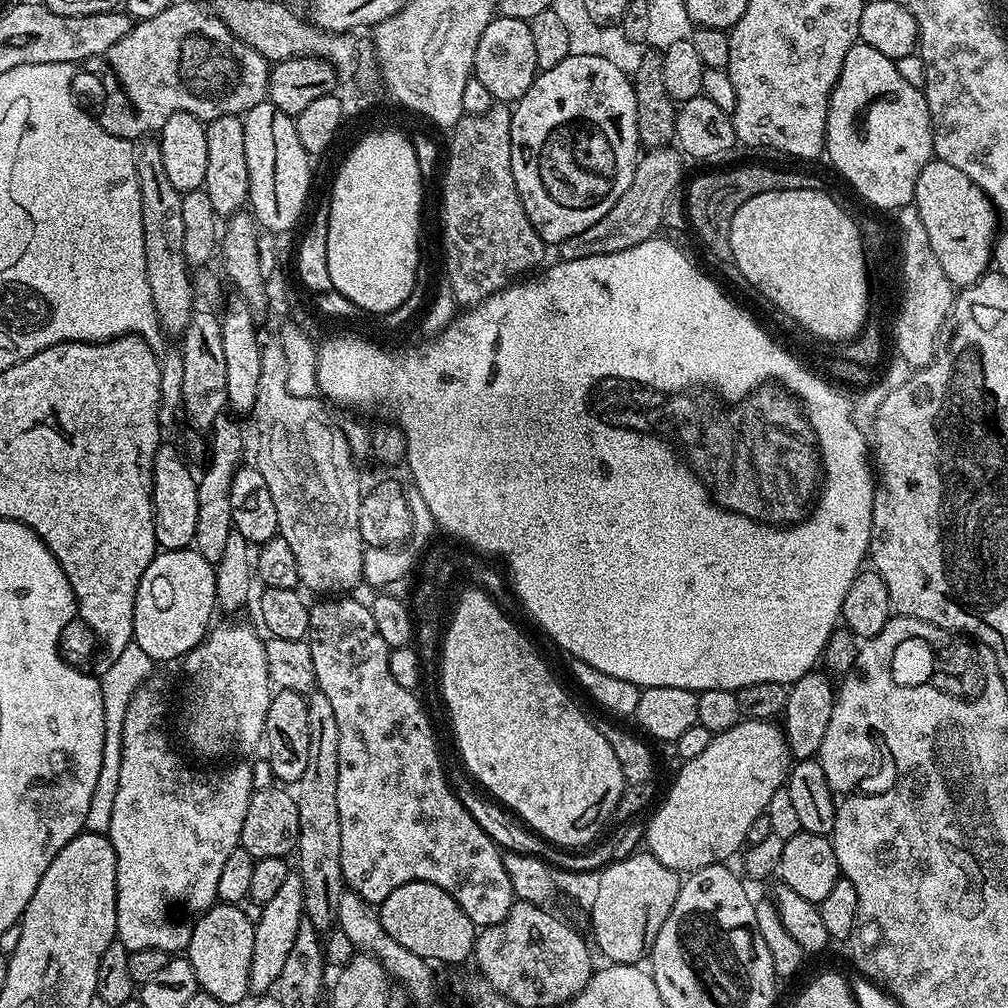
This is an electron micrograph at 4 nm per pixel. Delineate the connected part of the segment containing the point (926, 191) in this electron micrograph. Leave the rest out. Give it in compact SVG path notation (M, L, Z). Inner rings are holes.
M935 158L929 160L926 166L922 166L922 174L918 174L918 182L916 183L916 198L914 201L918 210L918 218L922 218L922 226L926 226L926 234L930 237L930 247L934 249L934 255L938 257L938 262L942 266L942 270L946 273L946 278L953 286L967 286L981 280L985 272L989 271L992 264L992 250L998 239L998 213L993 205L991 198L987 192L983 192L977 184L970 182L970 178L966 178L966 174L962 174L962 170L957 170L955 166L950 166L950 162L942 162Z

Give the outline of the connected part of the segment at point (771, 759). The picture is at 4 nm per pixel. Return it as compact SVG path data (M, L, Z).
M741 718L736 725L730 726L725 732L713 735L710 746L706 746L706 750L702 750L702 754L698 754L698 758L690 758L683 761L679 765L680 773L676 776L676 781L668 788L668 797L660 804L660 809L649 819L646 824L646 848L652 853L654 858L658 858L658 862L662 862L662 866L670 866L670 870L681 874L691 874L697 872L700 868L705 868L711 864L722 864L731 861L731 856L741 851L745 847L748 839L748 831L754 822L754 818L765 815L768 810L770 798L774 798L774 794L779 788L785 787L790 771L790 757L788 755L788 743L784 737L784 729L779 723L771 720L750 720Z

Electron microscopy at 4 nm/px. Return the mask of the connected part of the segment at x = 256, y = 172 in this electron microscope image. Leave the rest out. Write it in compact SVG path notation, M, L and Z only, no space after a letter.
M270 102L256 104L249 112L244 113L242 119L246 130L246 170L250 174L248 204L251 215L265 233L288 232L299 222L300 215L308 204L308 191L312 188L313 161L308 152L302 150L295 119L278 110L278 106Z

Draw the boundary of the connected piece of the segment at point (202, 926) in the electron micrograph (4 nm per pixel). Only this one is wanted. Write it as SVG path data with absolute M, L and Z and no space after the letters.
M213 903L192 925L192 937L186 958L194 966L199 991L218 998L225 1006L240 1004L250 996L250 960L254 958L254 930L256 925L242 914L235 904Z

